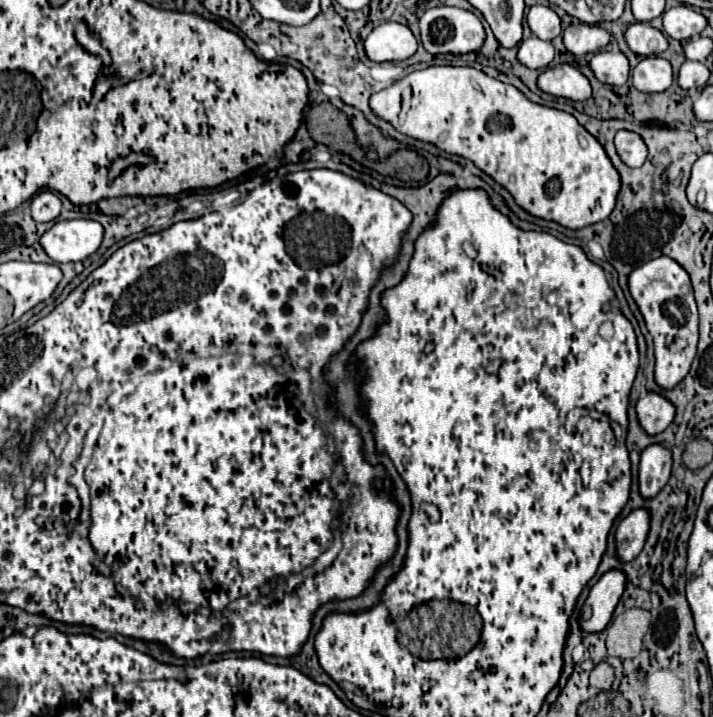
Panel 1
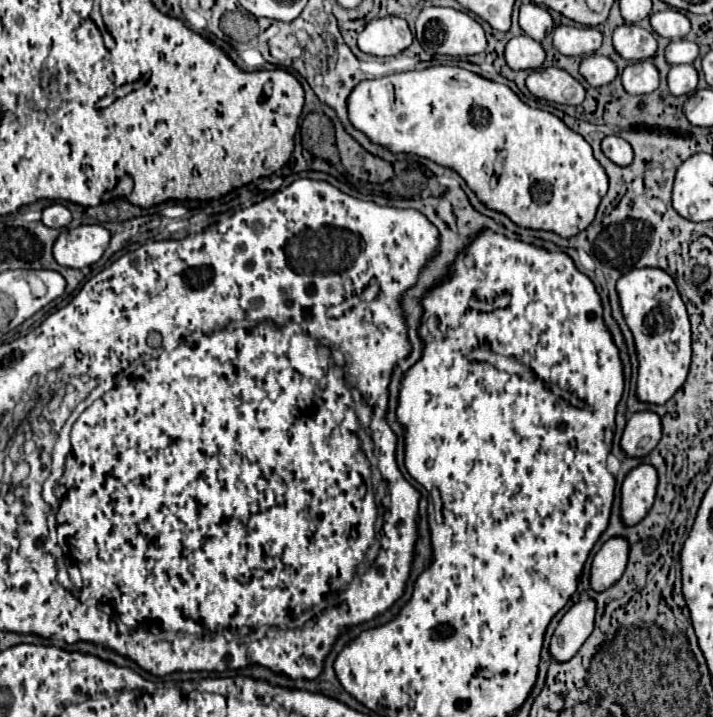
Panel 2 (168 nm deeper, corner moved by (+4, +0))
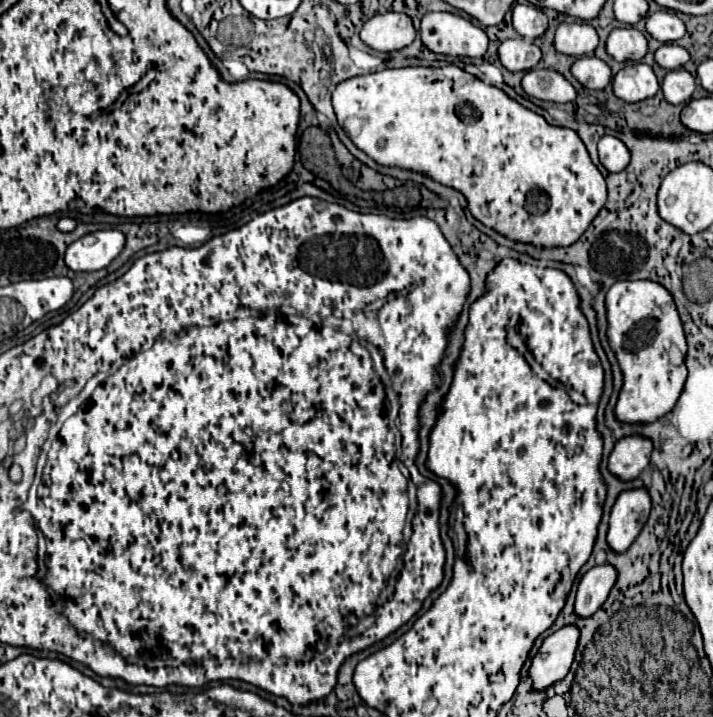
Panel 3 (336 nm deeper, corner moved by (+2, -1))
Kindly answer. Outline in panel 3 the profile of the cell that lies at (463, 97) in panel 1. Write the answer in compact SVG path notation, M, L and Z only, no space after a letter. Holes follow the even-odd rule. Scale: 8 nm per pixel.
M455 65L383 69L353 77L337 85L333 91L333 107L339 125L371 159L381 165L421 171L461 191L475 219L515 241L567 247L583 235L607 199L605 179L573 129L549 125L541 115L519 105L499 87L483 83ZM475 165L483 165L481 175L475 175ZM481 205L487 205L483 219Z

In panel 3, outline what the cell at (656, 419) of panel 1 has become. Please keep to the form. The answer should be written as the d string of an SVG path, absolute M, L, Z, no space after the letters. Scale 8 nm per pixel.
M627 435L617 441L609 455L609 471L619 479L635 479L649 465L653 441L645 435Z

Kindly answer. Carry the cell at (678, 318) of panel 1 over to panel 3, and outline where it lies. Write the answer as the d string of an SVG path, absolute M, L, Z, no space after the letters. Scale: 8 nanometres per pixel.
M641 279L641 281L617 281L609 293L607 293L607 321L609 321L609 343L613 351L617 353L617 359L623 369L623 389L615 407L615 415L623 423L651 423L657 417L663 417L669 413L677 399L683 393L685 381L687 381L687 339L683 331L681 317L677 313L673 295L655 281Z

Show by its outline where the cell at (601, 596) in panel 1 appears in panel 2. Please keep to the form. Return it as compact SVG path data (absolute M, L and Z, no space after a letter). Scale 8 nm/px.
M587 598L577 602L557 624L551 644L549 644L549 656L555 662L567 662L571 660L577 650L583 646L583 642L589 638L593 630L595 620L595 600Z

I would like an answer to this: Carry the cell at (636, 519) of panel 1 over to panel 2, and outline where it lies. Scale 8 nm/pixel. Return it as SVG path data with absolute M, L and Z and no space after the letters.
M619 538L607 540L593 558L589 586L595 592L605 592L607 588L611 588L623 576L627 558L629 558L627 540L619 540Z

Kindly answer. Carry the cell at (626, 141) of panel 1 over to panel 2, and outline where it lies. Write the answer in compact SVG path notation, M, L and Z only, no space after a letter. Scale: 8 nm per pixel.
M607 136L601 142L601 150L617 166L629 166L633 160L633 148L619 136Z

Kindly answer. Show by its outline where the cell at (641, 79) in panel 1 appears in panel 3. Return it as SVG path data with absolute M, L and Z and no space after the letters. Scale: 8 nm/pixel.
M629 63L613 77L613 91L625 103L637 103L653 97L659 91L659 81L649 65Z

